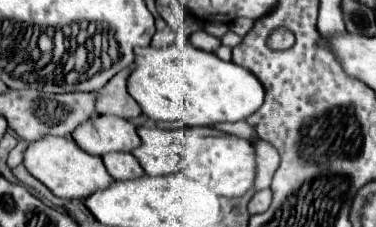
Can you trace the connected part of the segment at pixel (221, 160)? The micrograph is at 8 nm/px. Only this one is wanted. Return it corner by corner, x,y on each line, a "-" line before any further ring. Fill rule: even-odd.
138,128
142,146
132,150
132,156
142,164
148,176
164,176
182,172
188,178
208,184
218,196
236,198
252,188
256,178
256,154
254,146
238,136
218,132
214,128
180,128
180,130
158,130
-
166,132
166,138
160,136

